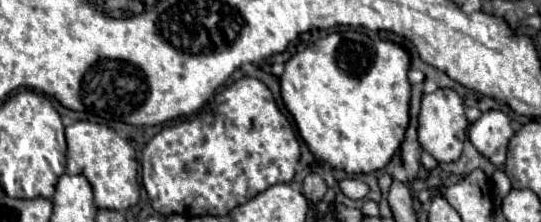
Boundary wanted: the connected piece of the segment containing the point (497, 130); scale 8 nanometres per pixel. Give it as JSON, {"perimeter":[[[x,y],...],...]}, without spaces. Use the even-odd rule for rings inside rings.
{"perimeter":[[[500,110],[484,112],[474,124],[470,124],[468,136],[476,150],[486,156],[494,166],[502,166],[506,160],[506,148],[514,130],[510,118]]]}

